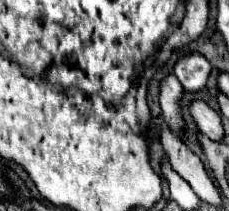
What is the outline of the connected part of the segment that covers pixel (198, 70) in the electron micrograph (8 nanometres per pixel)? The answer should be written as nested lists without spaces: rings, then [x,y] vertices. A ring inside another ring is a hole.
[[[193,53],[189,57],[179,59],[173,69],[175,77],[185,87],[185,91],[201,91],[207,85],[211,71],[213,71],[211,63],[199,53]]]

